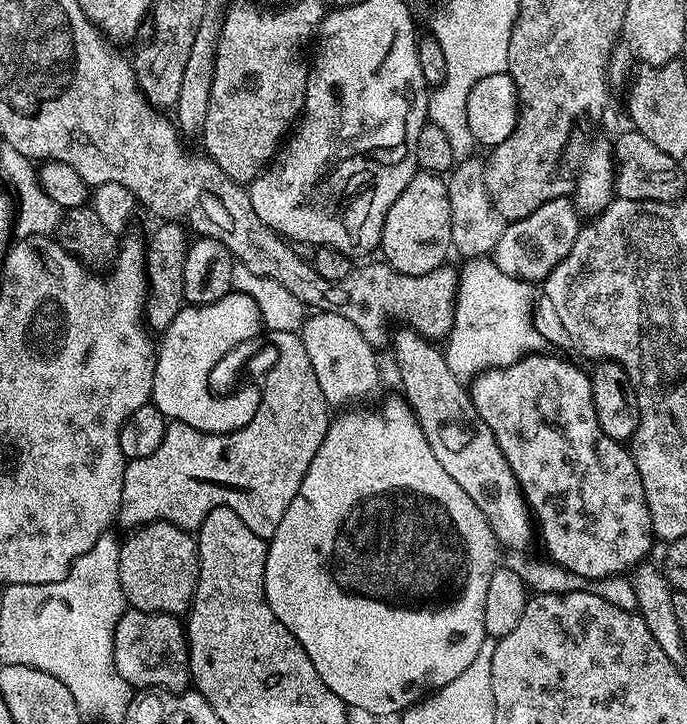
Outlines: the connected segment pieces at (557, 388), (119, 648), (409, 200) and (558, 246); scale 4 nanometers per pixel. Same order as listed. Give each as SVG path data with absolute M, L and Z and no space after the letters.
M533 354L524 356L518 362L507 364L504 368L486 368L470 381L470 395L480 417L490 428L494 438L510 470L514 472L514 478L520 484L524 500L528 503L528 511L534 517L535 527L538 529L538 540L544 543L548 551L547 559L558 567L580 576L586 582L593 580L605 580L607 576L622 576L631 573L637 565L647 561L652 544L654 545L654 533L650 522L650 510L646 502L646 494L642 490L642 478L638 474L638 466L634 462L631 451L621 441L610 438L598 426L598 414L594 410L594 394L592 393L592 377L587 371L583 372L576 364L563 360L560 356L548 356L549 354Z
M133 607L121 612L112 634L112 654L118 674L133 689L180 690L189 683L185 625L165 612L139 612Z
M417 171L415 178L408 183L406 190L402 190L402 194L398 194L386 214L379 251L384 252L383 259L394 270L417 276L445 263L451 246L450 198L445 177L435 172Z
M559 196L534 210L534 214L526 214L526 218L505 223L502 238L498 238L498 246L490 254L490 259L498 266L498 270L519 280L542 282L570 254L574 242L582 227L582 217L576 210L575 203L568 196Z

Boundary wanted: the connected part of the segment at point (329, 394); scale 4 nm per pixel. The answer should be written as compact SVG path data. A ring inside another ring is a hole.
M313 311L305 319L299 333L306 346L306 355L314 365L314 375L329 405L356 406L359 400L368 400L380 388L380 368L376 365L377 349L342 314Z

